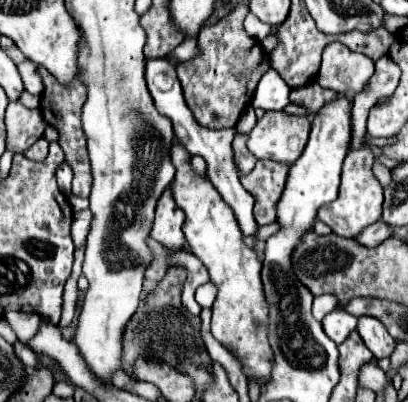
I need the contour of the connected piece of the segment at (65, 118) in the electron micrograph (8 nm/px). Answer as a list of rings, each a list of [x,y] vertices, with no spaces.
[[[40,68],[42,80],[44,80],[44,92],[42,92],[42,100],[40,100],[40,112],[44,116],[44,120],[58,128],[60,132],[60,148],[64,150],[66,162],[72,166],[74,170],[74,180],[72,180],[72,194],[80,196],[80,198],[88,198],[90,196],[90,186],[92,186],[92,174],[90,174],[90,162],[88,162],[88,154],[86,154],[86,134],[82,130],[82,106],[86,102],[86,86],[78,80],[72,82],[72,86],[60,86],[58,80],[46,72],[44,68]]]

